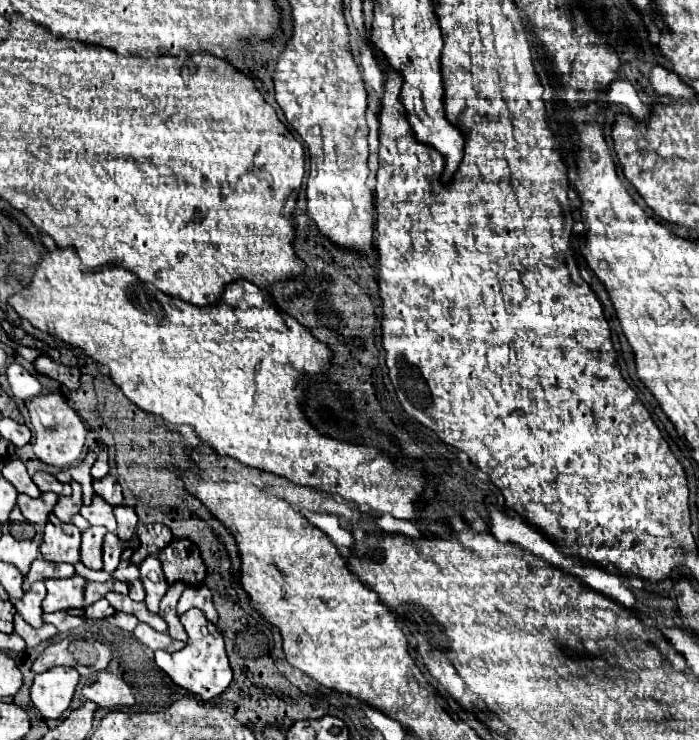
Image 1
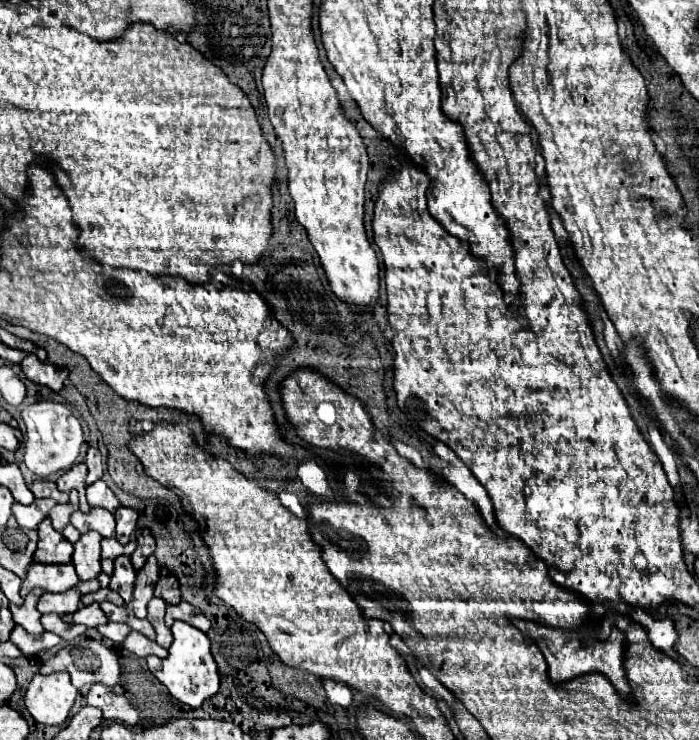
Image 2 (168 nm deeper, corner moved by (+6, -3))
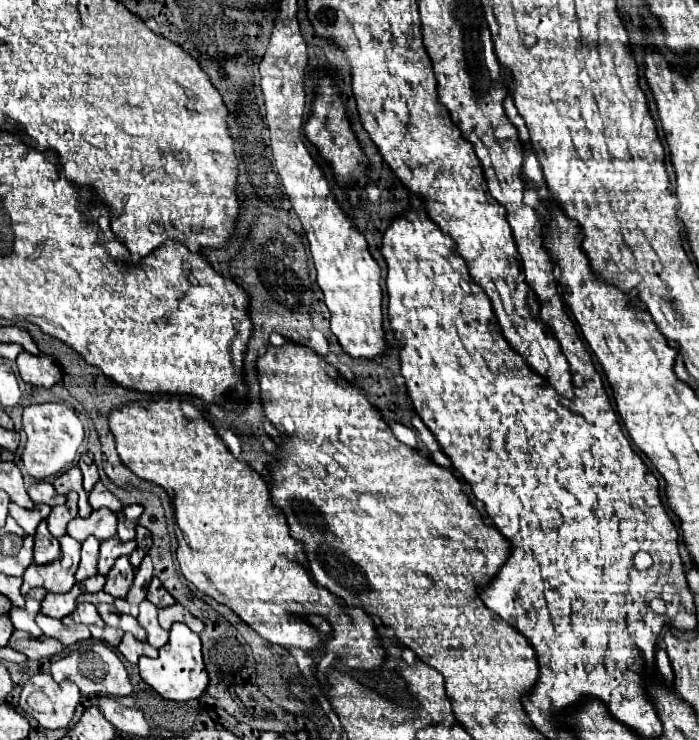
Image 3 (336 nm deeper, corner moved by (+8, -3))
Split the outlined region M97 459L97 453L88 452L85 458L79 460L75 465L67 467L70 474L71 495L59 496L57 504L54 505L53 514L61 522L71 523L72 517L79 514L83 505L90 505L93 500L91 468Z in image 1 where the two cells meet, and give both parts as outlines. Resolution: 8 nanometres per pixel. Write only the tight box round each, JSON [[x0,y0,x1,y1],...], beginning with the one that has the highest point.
[[67,452,97,505],[53,482,83,523]]

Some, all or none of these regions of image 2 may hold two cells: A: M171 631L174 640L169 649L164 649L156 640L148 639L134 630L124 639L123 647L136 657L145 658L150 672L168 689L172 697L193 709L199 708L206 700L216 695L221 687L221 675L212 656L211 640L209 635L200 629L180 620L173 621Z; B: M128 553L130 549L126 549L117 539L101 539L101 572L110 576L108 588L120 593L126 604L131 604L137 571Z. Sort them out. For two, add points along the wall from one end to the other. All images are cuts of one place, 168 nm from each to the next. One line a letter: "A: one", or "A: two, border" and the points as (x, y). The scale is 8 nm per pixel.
A: two, border (167, 649), (165, 657), (159, 657), (154, 654), (144, 657)
B: two, border (126, 556), (119, 555), (113, 561), (110, 576)

